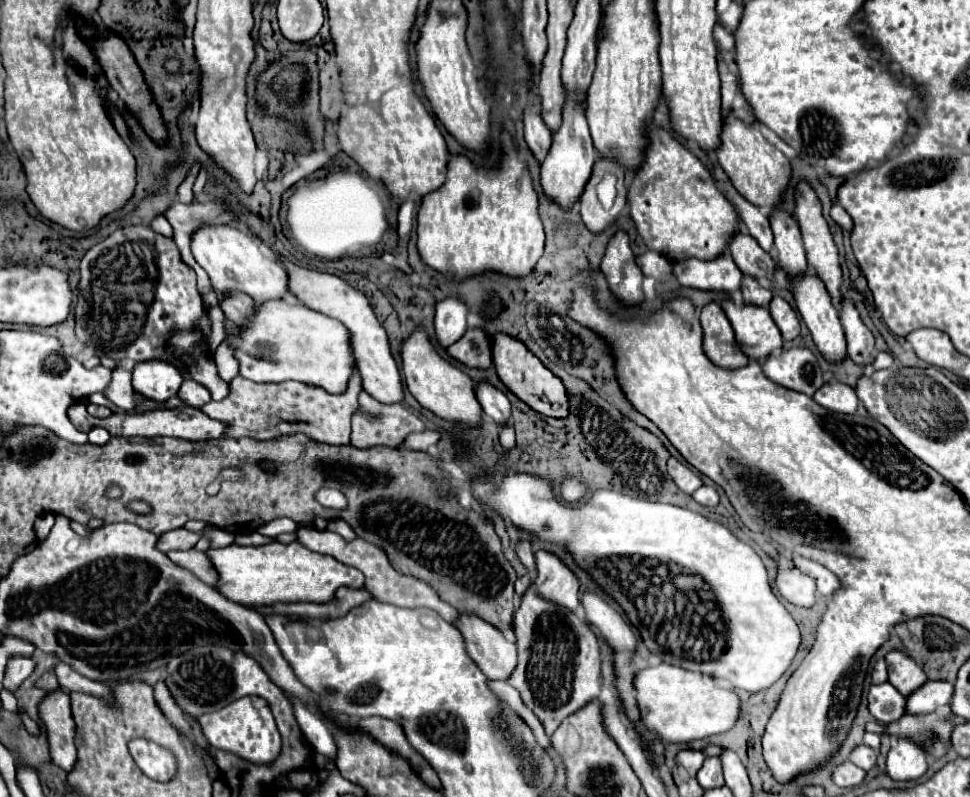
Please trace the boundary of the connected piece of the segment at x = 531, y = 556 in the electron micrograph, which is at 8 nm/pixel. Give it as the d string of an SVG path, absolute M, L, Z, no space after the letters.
M519 540L517 544L515 544L515 552L517 552L517 556L519 556L519 560L523 562L523 566L529 570L529 574L531 574L531 578L535 578L535 552L533 552L533 546L531 546L531 542L529 540Z

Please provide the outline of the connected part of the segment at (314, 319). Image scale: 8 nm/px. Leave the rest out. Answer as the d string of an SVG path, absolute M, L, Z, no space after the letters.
M267 300L267 304L255 304L253 314L247 318L243 326L239 326L239 334L231 338L229 346L235 352L241 376L253 382L297 380L303 384L321 386L331 394L341 394L347 388L347 382L353 372L353 364L355 364L349 332L339 320L319 314L315 310L309 310L301 304L287 304L285 300Z

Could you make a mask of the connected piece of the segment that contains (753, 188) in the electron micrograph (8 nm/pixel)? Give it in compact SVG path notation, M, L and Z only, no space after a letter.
M731 108L731 112L723 116L723 126L719 136L721 144L715 150L715 156L723 166L723 170L727 172L727 176L731 178L737 192L755 206L775 208L791 176L787 156L767 142L767 138L761 134L761 124L747 108Z

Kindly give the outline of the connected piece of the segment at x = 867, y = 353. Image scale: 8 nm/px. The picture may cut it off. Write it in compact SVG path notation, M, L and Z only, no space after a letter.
M843 294L841 304L839 304L839 316L841 324L845 330L845 340L847 340L847 354L855 360L859 366L873 364L873 354L875 354L875 340L871 330L863 324L853 300Z

